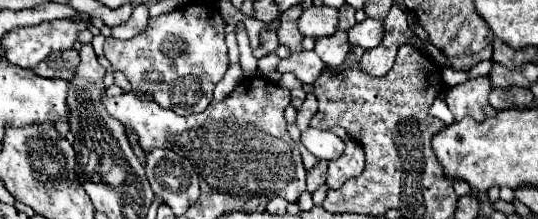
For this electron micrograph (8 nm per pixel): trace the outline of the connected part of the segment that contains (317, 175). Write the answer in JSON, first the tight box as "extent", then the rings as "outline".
{"extent":[307,159,327,193],"outline":[[[319,159],[319,163],[307,171],[307,191],[313,193],[321,183],[325,183],[327,177],[327,161]]]}

